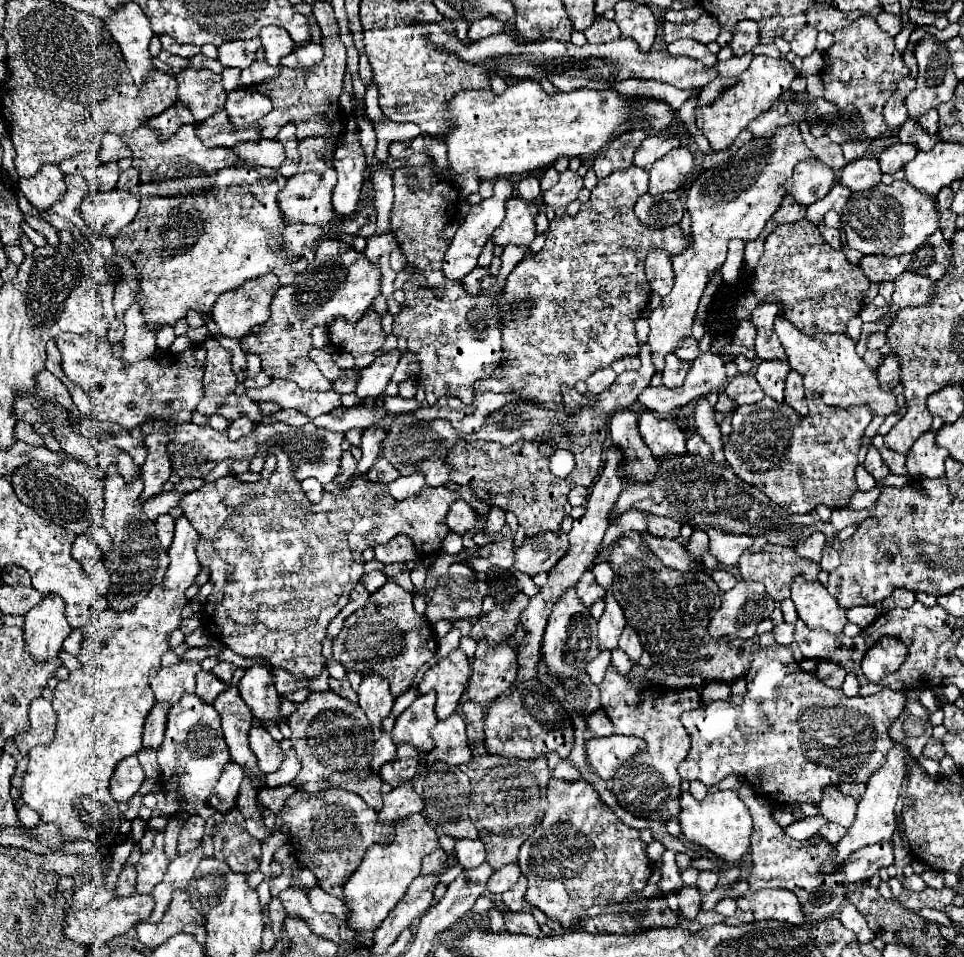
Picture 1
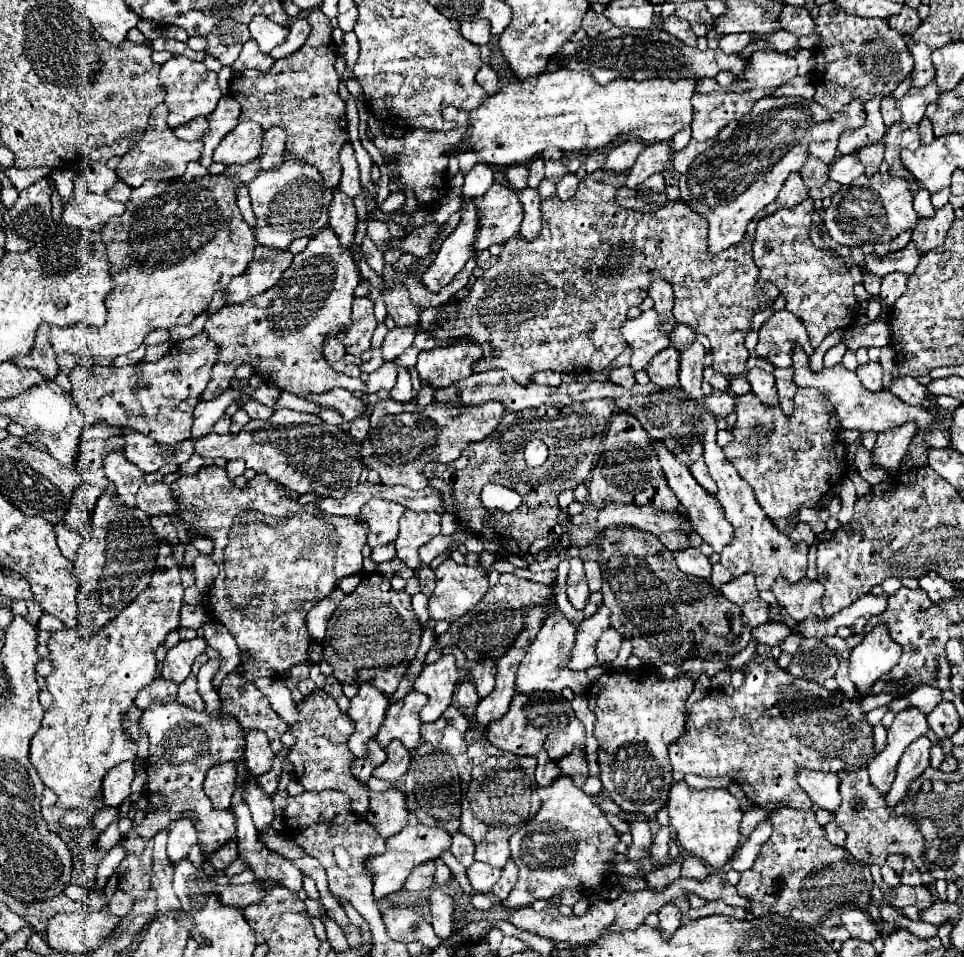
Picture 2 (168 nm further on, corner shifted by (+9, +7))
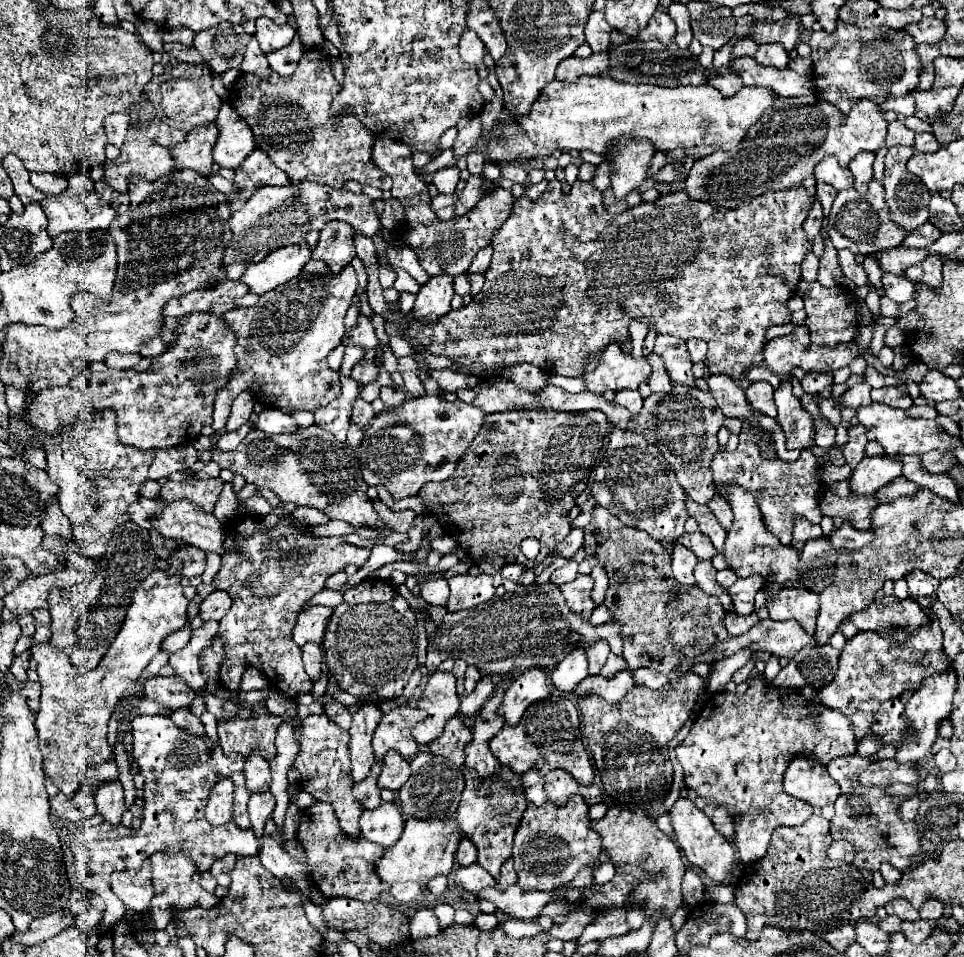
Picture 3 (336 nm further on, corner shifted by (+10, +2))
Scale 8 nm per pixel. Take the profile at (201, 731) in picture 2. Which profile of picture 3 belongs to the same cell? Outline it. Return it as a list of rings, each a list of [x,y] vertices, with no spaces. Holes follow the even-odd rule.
[[[140,715],[132,719],[134,731],[134,757],[144,775],[144,811],[140,829],[120,824],[111,828],[106,821],[96,827],[76,829],[74,833],[62,833],[62,851],[66,873],[84,891],[104,895],[110,891],[112,871],[136,873],[146,857],[156,851],[176,853],[184,851],[192,857],[200,871],[210,871],[212,863],[228,853],[238,857],[258,855],[258,841],[252,829],[240,829],[234,821],[214,827],[204,817],[204,805],[208,793],[216,781],[235,777],[235,785],[245,785],[244,757],[232,753],[224,755],[220,745],[208,737],[194,737],[178,729],[170,717]]]

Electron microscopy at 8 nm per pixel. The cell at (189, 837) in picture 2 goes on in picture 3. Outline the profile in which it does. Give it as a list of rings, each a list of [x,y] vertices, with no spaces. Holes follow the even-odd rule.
[[[154,853],[150,863],[156,895],[162,895],[168,885],[190,883],[192,875],[196,873],[196,865],[186,853]]]

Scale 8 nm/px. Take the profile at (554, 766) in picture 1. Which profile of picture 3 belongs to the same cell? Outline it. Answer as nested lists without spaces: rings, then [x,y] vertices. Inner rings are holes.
[[[528,771],[522,775],[522,789],[526,795],[526,801],[532,805],[544,805],[546,793],[544,793],[544,775],[540,771]]]

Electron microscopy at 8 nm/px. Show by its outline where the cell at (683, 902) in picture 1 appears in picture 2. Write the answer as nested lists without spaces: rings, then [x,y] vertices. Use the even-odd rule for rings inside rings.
[[[669,902],[659,910],[659,930],[663,932],[665,938],[669,938],[681,924],[681,910]]]

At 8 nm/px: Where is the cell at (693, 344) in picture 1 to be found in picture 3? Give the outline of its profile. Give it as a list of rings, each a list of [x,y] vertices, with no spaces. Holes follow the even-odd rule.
[[[690,339],[688,341],[688,349],[690,349],[690,355],[692,355],[692,361],[694,363],[700,363],[706,359],[706,343],[700,341],[700,339]]]

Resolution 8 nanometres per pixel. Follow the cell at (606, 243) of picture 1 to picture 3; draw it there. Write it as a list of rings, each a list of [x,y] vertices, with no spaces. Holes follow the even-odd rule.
[[[550,181],[548,189],[536,201],[532,201],[528,197],[514,199],[514,207],[512,207],[508,221],[504,221],[504,225],[492,235],[494,257],[492,257],[490,269],[486,271],[486,283],[484,283],[482,293],[478,297],[474,297],[470,305],[444,315],[436,325],[424,325],[424,323],[412,321],[406,335],[420,339],[420,343],[428,349],[428,353],[446,355],[452,361],[460,363],[462,367],[470,367],[474,371],[480,371],[482,367],[488,369],[496,363],[504,363],[504,365],[530,363],[542,371],[548,369],[548,373],[562,373],[562,369],[564,369],[564,377],[580,377],[584,371],[584,365],[588,365],[588,361],[592,357],[602,353],[602,349],[606,345],[620,343],[620,345],[628,347],[630,321],[640,319],[648,325],[656,323],[656,333],[674,335],[684,341],[688,341],[692,337],[704,339],[708,343],[706,363],[710,367],[710,373],[722,373],[722,375],[728,375],[734,381],[738,381],[746,375],[748,369],[752,369],[764,361],[762,351],[764,351],[764,345],[768,343],[768,339],[766,339],[768,327],[784,325],[784,323],[790,323],[790,319],[792,319],[792,311],[786,307],[786,301],[796,295],[796,287],[800,281],[800,263],[812,251],[812,241],[806,237],[804,227],[802,227],[804,219],[808,217],[808,211],[810,211],[808,191],[804,191],[802,185],[798,185],[794,189],[764,193],[760,197],[744,201],[744,205],[738,205],[736,209],[716,209],[712,205],[704,205],[702,201],[692,201],[688,197],[688,193],[678,191],[678,193],[660,195],[652,203],[640,203],[640,205],[628,209],[626,213],[610,215],[602,205],[602,191],[598,191],[592,183],[576,181],[572,185],[572,191],[568,195],[564,195],[560,191],[560,183]],[[766,249],[770,249],[770,253],[772,253],[770,259],[764,257]]]

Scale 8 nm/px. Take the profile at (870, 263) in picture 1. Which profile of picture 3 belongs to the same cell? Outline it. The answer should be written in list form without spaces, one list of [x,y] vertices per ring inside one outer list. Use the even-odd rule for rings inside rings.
[[[926,223],[918,229],[914,229],[912,233],[906,235],[902,247],[912,247],[912,249],[922,249],[922,247],[928,247],[930,243],[934,243],[938,237],[940,237],[940,229],[936,229],[932,223]]]

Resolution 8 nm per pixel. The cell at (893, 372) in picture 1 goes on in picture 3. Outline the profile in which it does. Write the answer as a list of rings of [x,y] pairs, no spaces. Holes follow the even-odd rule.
[[[860,383],[860,385],[854,385],[852,389],[848,389],[842,397],[836,399],[838,407],[850,407],[850,409],[858,409],[862,405],[870,405],[872,399],[870,399],[870,391],[872,387],[868,383]]]

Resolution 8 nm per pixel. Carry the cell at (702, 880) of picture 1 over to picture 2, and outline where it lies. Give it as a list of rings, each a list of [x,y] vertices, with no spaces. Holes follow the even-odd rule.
[[[695,856],[685,858],[683,868],[681,868],[681,876],[693,878],[693,880],[703,880],[707,874],[709,874],[709,868],[701,860],[697,860]]]

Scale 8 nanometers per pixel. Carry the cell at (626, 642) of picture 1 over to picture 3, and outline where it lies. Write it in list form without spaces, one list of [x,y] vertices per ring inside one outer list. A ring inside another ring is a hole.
[[[596,641],[594,645],[590,645],[586,649],[586,657],[588,657],[588,675],[598,675],[602,665],[606,663],[606,657],[610,655],[610,647],[606,645],[606,641]]]

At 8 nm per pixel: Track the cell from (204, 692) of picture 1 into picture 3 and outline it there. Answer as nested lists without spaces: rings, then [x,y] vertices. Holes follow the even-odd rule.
[[[186,707],[176,709],[170,717],[172,717],[172,721],[174,721],[176,727],[188,729],[188,733],[192,733],[196,737],[204,737],[204,725],[202,725],[202,721],[196,715],[192,715]]]

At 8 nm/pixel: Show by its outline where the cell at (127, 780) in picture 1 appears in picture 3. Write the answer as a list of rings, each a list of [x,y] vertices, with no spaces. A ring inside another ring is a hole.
[[[108,781],[108,783],[100,785],[96,789],[96,805],[98,805],[98,813],[104,817],[104,821],[110,823],[112,827],[118,827],[122,813],[126,811],[122,783]]]

